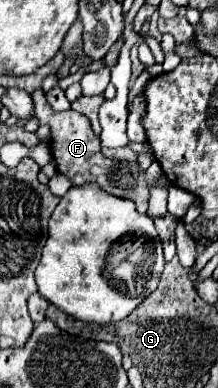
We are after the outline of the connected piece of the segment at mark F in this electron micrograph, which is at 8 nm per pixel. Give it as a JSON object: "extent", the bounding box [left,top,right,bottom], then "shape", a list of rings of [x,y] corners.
{"extent":[32,91,148,213],"shape":[[[34,91],[32,95],[34,99],[34,113],[38,117],[38,121],[46,123],[52,127],[52,157],[58,165],[58,171],[64,173],[66,177],[70,177],[70,181],[74,185],[84,185],[88,181],[98,183],[106,193],[116,195],[116,197],[124,197],[136,203],[138,213],[146,213],[148,211],[148,185],[146,185],[146,177],[144,171],[138,167],[136,161],[114,161],[108,159],[100,153],[100,139],[98,135],[92,131],[90,121],[86,117],[82,117],[76,111],[64,111],[64,113],[56,113],[52,111],[52,107],[48,105],[46,97],[42,95],[42,91]]]}

